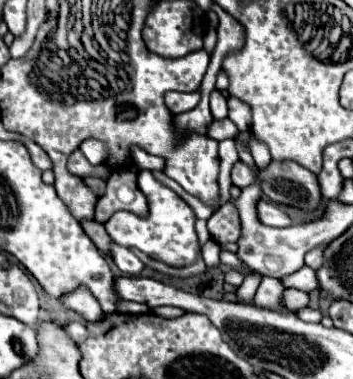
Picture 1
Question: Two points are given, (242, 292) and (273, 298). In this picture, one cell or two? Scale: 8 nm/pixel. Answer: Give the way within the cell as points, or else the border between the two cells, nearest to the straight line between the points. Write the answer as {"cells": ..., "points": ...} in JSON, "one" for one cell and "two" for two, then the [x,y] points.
{"cells":"two","points":[[252,303],[256,295],[256,291],[258,291],[258,287],[260,286],[260,283],[262,281],[262,276]]}

